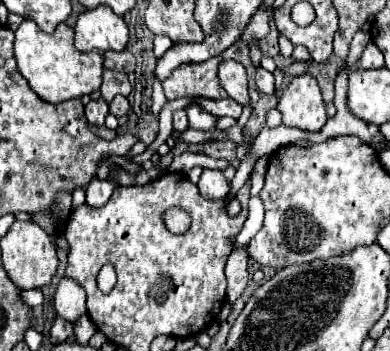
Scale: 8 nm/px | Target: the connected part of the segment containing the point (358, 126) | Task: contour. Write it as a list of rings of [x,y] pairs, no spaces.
[[[346,69],[336,77],[336,83],[334,83],[336,115],[326,121],[326,125],[316,133],[316,137],[312,137],[312,143],[320,143],[320,141],[340,137],[340,135],[356,135],[364,143],[368,143],[372,139],[372,135],[374,135],[372,127],[368,123],[362,123],[360,119],[356,119],[356,115],[346,105],[346,91],[348,91],[346,85],[348,85],[348,73],[350,71],[352,69]]]

